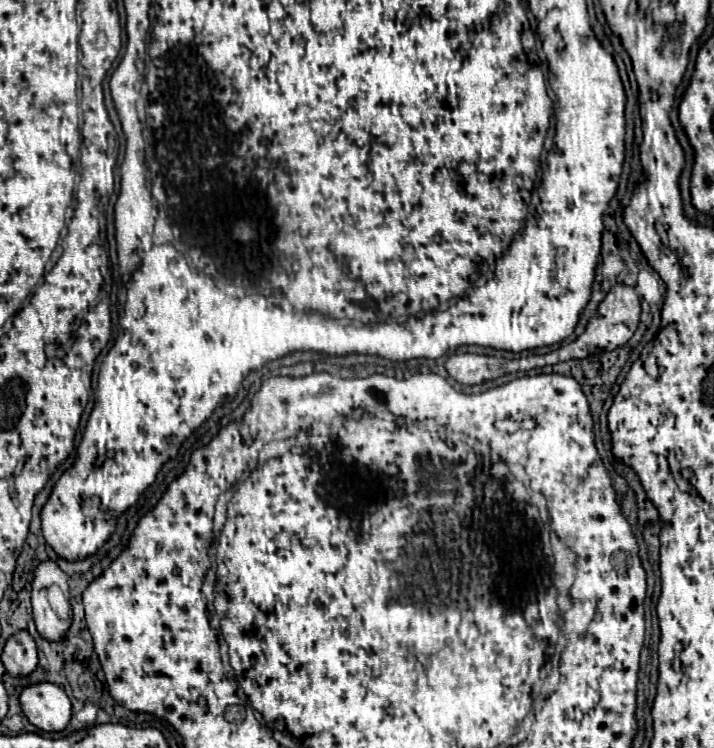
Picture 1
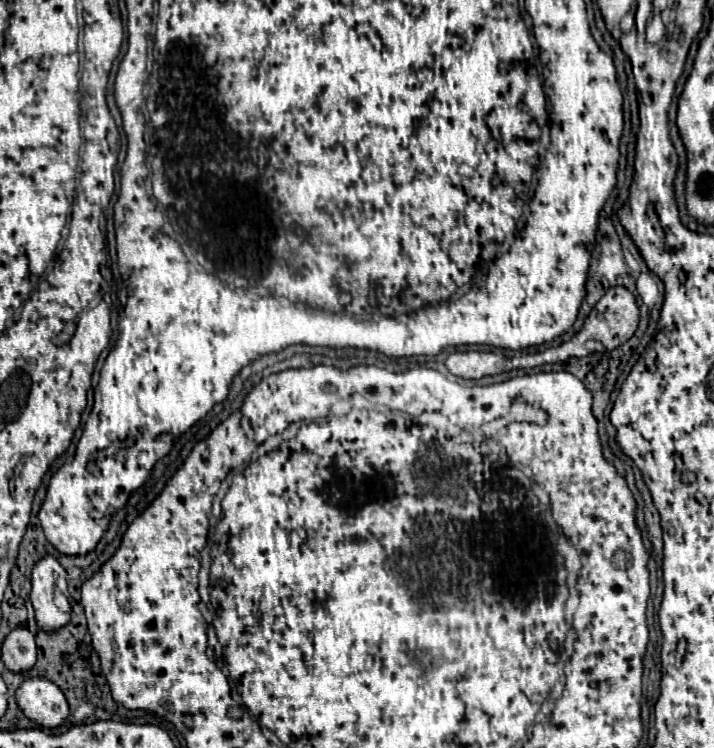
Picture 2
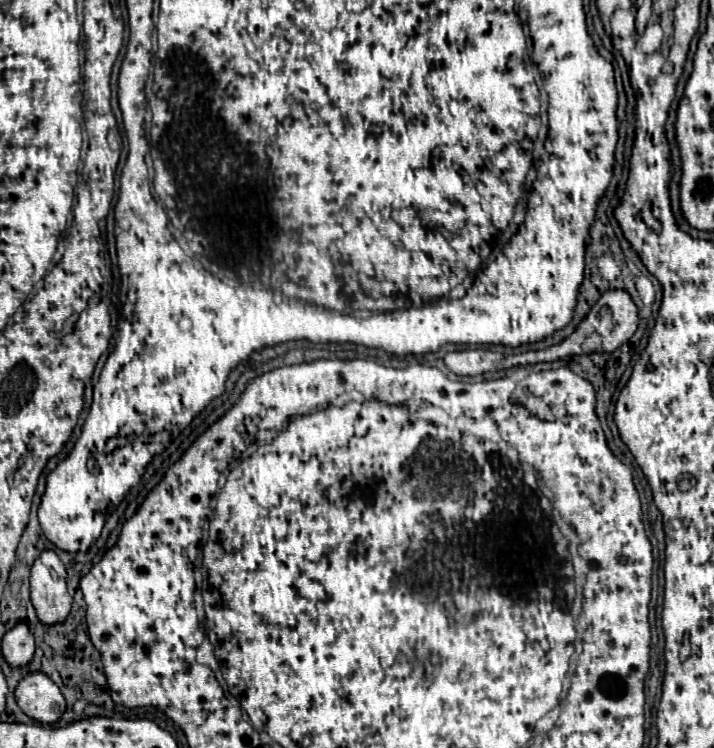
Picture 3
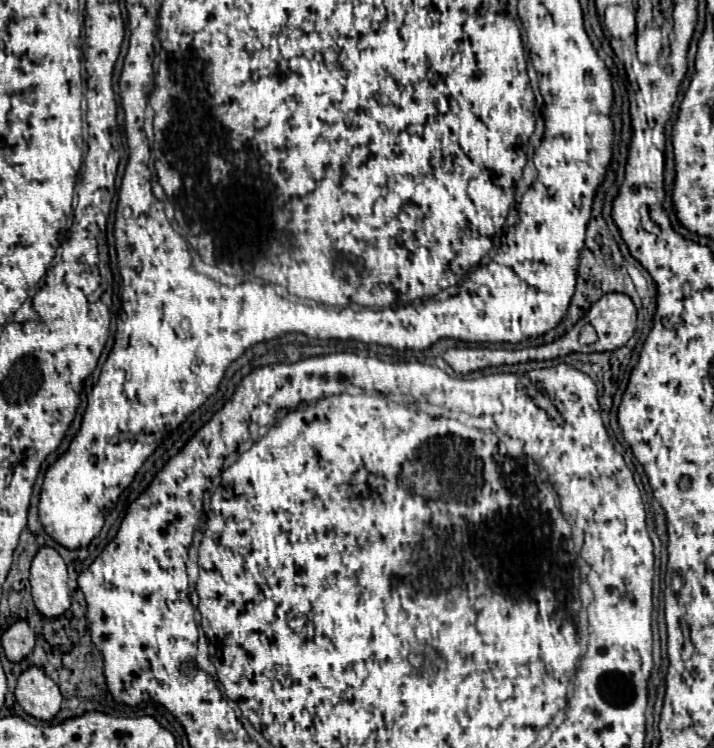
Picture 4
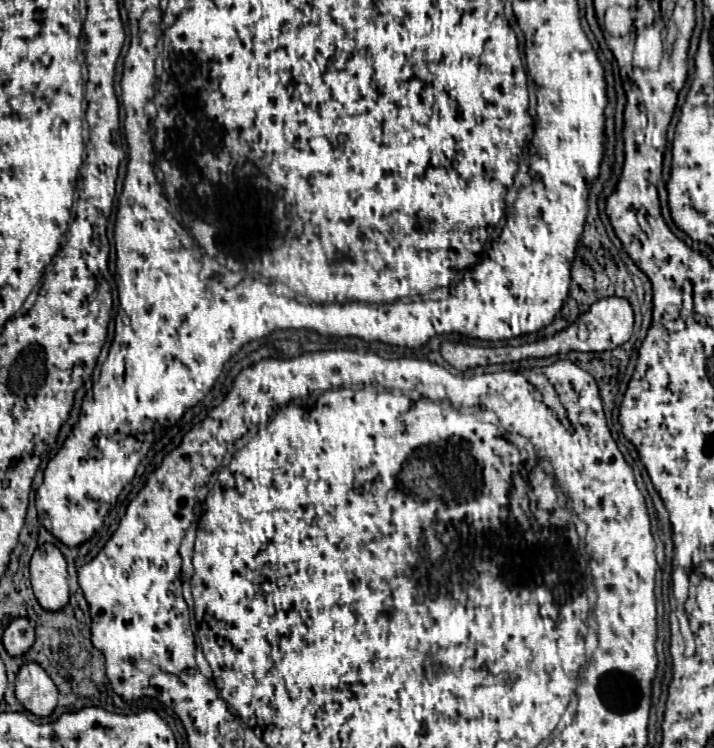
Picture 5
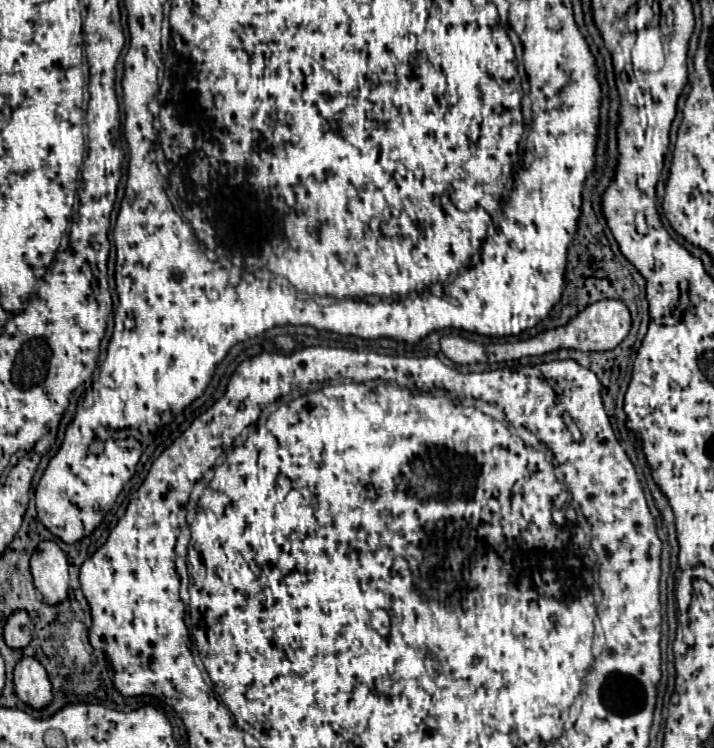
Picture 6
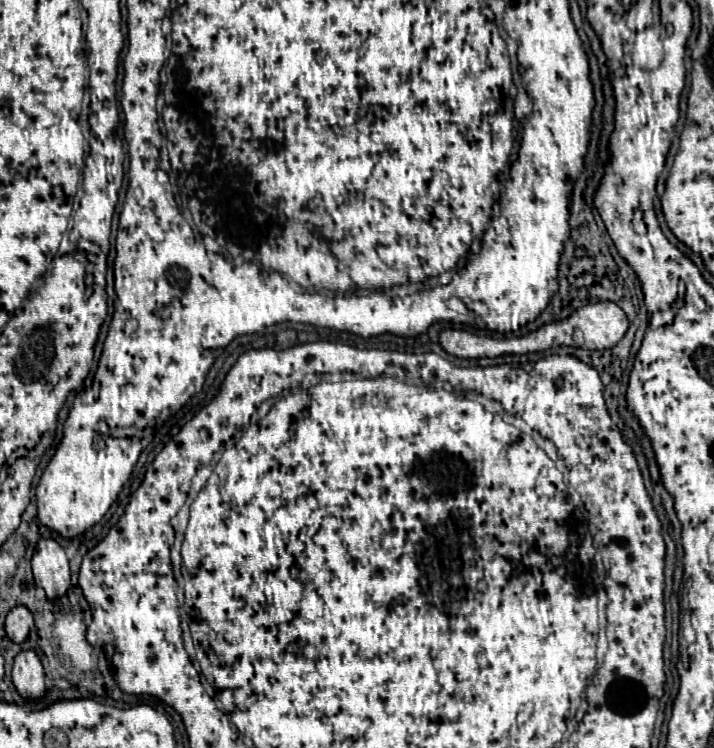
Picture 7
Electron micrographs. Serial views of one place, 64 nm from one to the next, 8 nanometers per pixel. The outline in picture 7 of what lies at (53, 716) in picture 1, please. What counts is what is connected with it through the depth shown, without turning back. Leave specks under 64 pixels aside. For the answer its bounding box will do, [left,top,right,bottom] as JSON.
[12,650,46,700]

